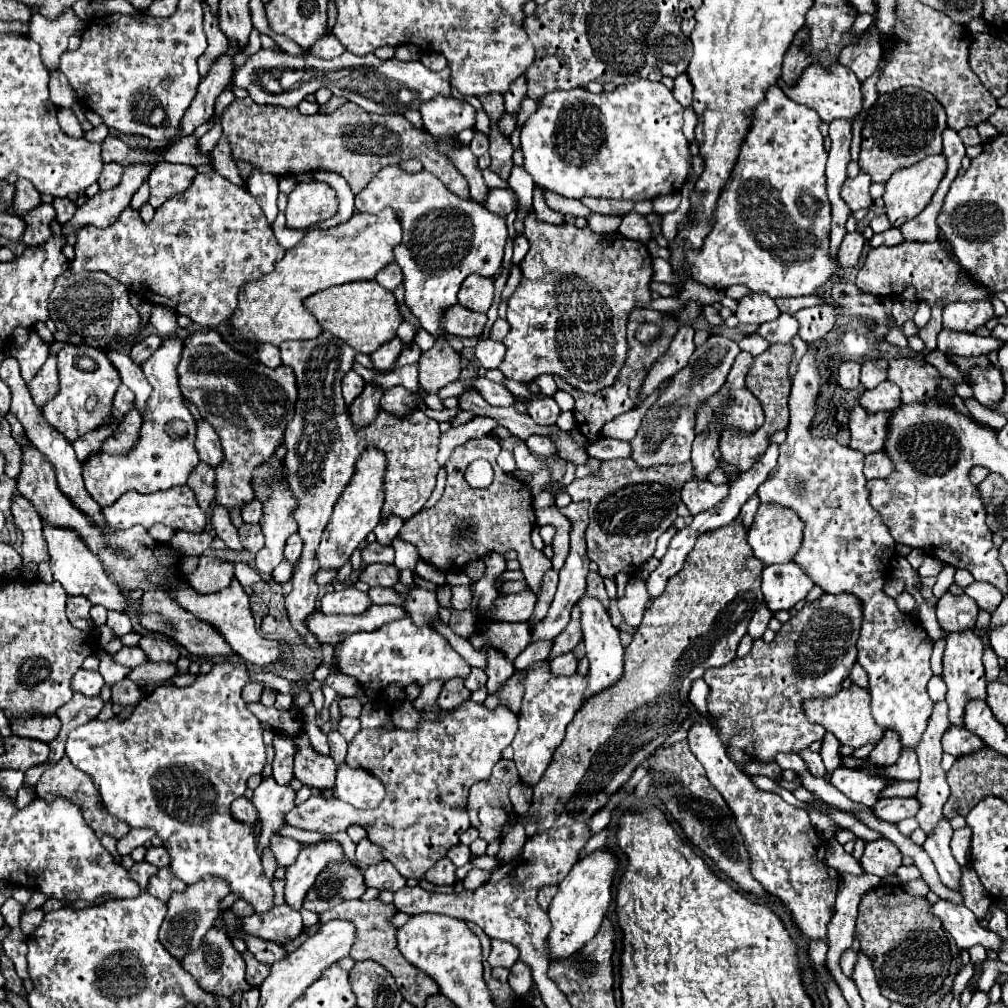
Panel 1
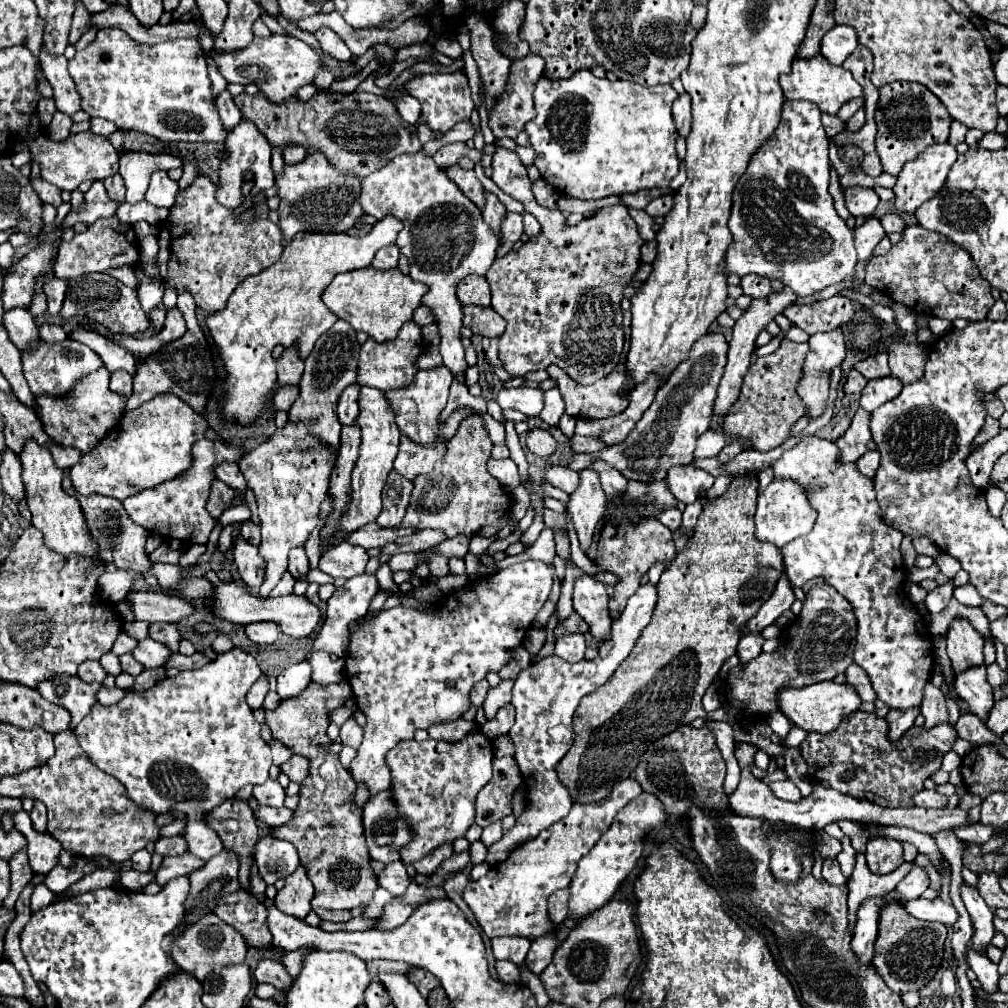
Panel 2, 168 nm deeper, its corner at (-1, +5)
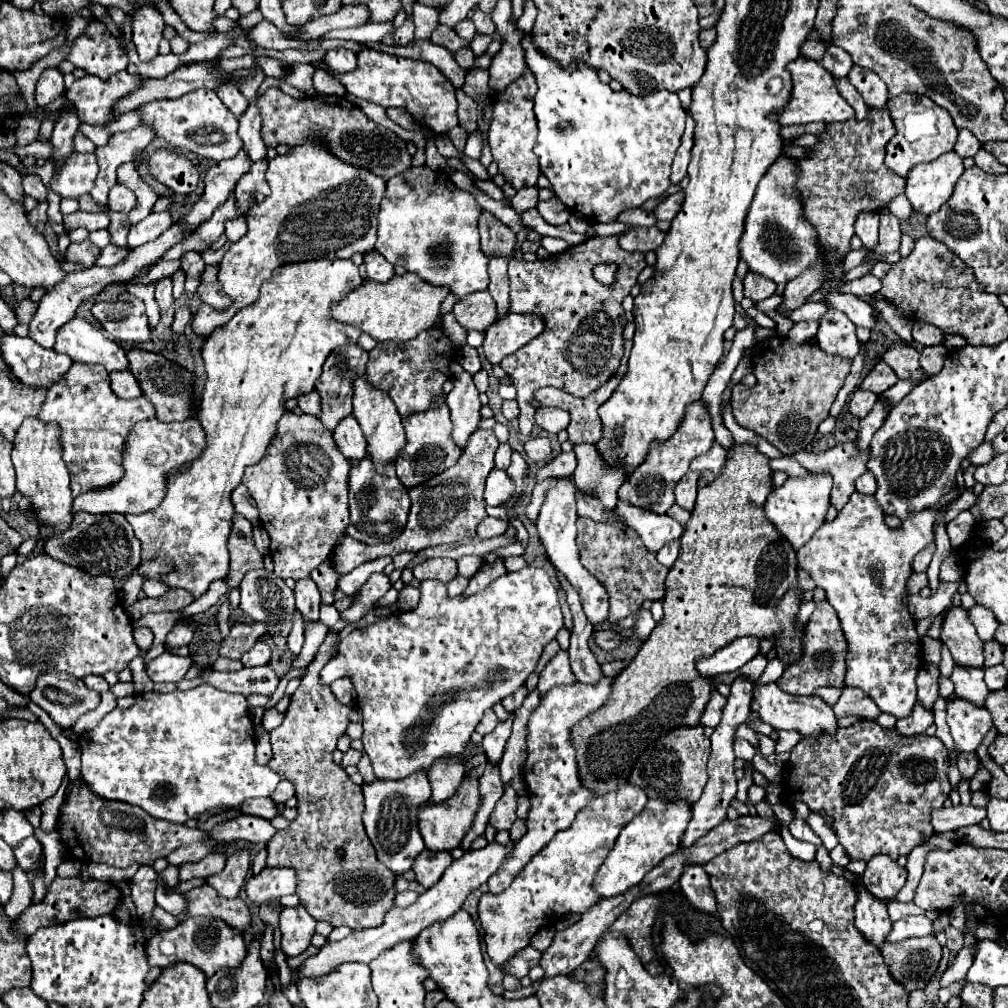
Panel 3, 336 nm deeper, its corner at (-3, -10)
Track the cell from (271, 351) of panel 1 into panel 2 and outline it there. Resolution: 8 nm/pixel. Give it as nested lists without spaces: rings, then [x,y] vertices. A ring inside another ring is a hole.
[[[298,344],[288,346],[282,356],[276,360],[276,372],[278,372],[278,384],[298,384],[302,376],[304,362],[298,356]]]

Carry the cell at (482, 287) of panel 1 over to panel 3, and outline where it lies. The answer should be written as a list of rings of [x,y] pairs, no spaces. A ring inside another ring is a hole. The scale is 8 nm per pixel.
[[[476,291],[466,295],[454,305],[456,321],[464,329],[478,329],[484,331],[496,321],[496,305],[492,303],[492,295],[488,291]]]

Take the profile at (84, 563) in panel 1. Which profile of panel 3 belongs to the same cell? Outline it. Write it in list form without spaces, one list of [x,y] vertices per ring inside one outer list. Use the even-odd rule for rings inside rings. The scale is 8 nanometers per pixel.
[[[26,417],[14,437],[12,463],[16,467],[16,489],[32,499],[40,525],[54,527],[54,533],[66,531],[72,523],[72,495],[70,475],[62,459],[60,427],[52,421],[44,423],[40,417]]]

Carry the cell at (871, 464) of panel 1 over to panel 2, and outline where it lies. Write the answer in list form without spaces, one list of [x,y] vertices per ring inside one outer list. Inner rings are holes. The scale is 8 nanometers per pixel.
[[[878,450],[866,452],[862,458],[858,458],[856,464],[858,464],[858,470],[860,470],[864,476],[872,478],[872,476],[876,474],[878,466],[880,466],[880,452],[878,452]]]

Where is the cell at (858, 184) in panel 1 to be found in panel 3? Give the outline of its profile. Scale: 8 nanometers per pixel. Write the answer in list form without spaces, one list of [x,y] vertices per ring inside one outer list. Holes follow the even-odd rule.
[[[864,213],[856,219],[856,235],[864,243],[866,249],[874,249],[878,245],[878,213]]]

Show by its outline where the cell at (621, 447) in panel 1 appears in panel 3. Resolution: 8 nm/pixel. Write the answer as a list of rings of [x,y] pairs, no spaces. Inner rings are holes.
[[[560,453],[560,455],[556,455],[552,461],[548,461],[546,465],[542,465],[538,469],[536,483],[542,483],[548,477],[566,477],[566,475],[570,477],[574,467],[576,467],[576,459],[574,457],[576,455],[572,455],[572,453]]]

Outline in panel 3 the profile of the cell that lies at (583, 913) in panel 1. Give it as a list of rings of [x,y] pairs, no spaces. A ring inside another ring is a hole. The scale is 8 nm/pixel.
[[[650,799],[644,811],[636,819],[632,819],[628,827],[624,827],[620,839],[616,839],[614,849],[608,853],[604,867],[600,867],[596,875],[596,891],[600,893],[600,897],[604,899],[614,897],[638,885],[650,869],[654,869],[666,855],[672,855],[676,847],[680,847],[680,839],[690,819],[692,819],[692,803],[688,803],[686,799],[678,801]]]

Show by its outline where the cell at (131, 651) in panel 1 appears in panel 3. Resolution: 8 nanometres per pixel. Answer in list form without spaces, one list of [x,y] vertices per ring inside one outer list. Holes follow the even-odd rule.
[[[162,653],[160,657],[156,657],[154,661],[148,663],[148,677],[154,681],[154,683],[164,683],[164,681],[170,681],[170,683],[178,683],[184,679],[186,671],[192,667],[192,657],[180,657],[180,655],[174,655],[174,653]]]

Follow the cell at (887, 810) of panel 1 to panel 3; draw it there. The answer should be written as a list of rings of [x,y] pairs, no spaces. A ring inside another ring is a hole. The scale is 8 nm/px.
[[[958,805],[950,809],[944,807],[932,813],[932,825],[936,833],[956,831],[958,827],[968,825],[980,825],[982,819],[986,819],[986,807],[974,807],[974,805]]]

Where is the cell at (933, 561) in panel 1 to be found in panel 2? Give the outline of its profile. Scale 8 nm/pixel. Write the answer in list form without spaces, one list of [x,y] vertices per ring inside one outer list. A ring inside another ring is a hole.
[[[940,552],[940,554],[936,556],[934,564],[936,564],[936,566],[940,568],[940,572],[942,572],[944,576],[948,576],[948,578],[952,578],[952,576],[960,570],[960,562],[958,562],[954,556],[944,554],[944,552]]]

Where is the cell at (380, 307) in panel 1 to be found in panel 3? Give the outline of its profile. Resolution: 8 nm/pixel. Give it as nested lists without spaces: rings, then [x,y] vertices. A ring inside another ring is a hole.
[[[416,273],[394,275],[388,283],[366,279],[360,287],[350,291],[340,303],[332,307],[332,315],[346,325],[360,327],[376,341],[410,341],[420,331],[436,325],[436,321],[440,319],[440,305],[448,293],[448,287],[426,283]]]

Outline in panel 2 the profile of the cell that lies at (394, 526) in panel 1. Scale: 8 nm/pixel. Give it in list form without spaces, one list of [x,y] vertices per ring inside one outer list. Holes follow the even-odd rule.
[[[392,470],[388,480],[386,480],[386,488],[382,492],[382,516],[378,516],[378,524],[382,528],[392,528],[398,526],[400,520],[406,514],[408,508],[408,500],[410,500],[410,492],[412,492],[412,484],[408,480],[402,480],[402,476],[396,476],[396,472]]]

